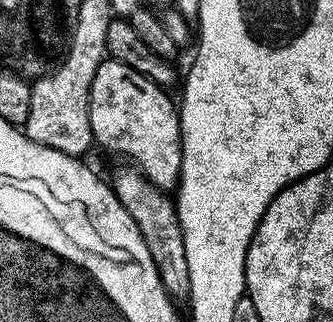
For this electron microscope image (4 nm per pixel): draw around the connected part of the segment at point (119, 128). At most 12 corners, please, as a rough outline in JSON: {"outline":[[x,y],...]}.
{"outline":[[108,57],[93,77],[92,140],[154,187],[181,173],[176,100]]}

